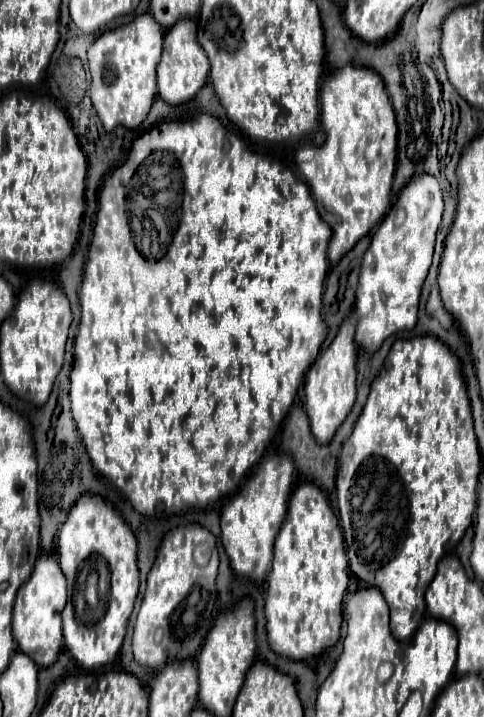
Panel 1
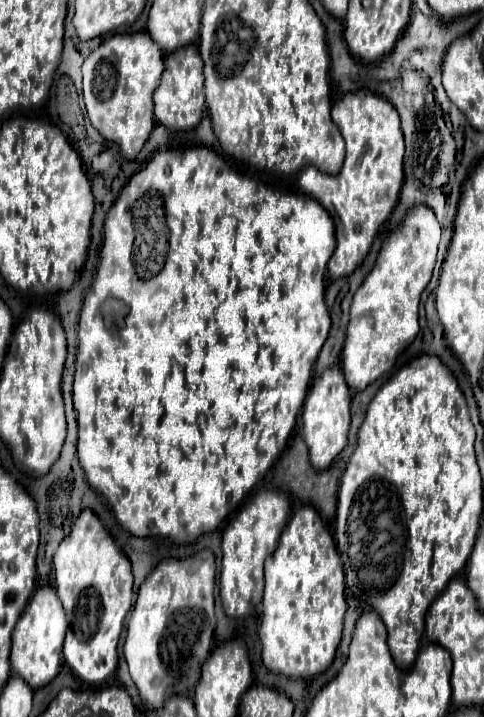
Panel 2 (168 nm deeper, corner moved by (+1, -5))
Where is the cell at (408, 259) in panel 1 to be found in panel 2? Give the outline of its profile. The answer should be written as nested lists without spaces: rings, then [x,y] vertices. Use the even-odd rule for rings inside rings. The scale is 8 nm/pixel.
[[[415,206],[403,224],[393,230],[381,248],[375,268],[355,292],[347,336],[339,356],[345,382],[351,390],[365,390],[383,372],[391,370],[397,356],[419,332],[419,300],[431,280],[441,228],[431,208]]]

